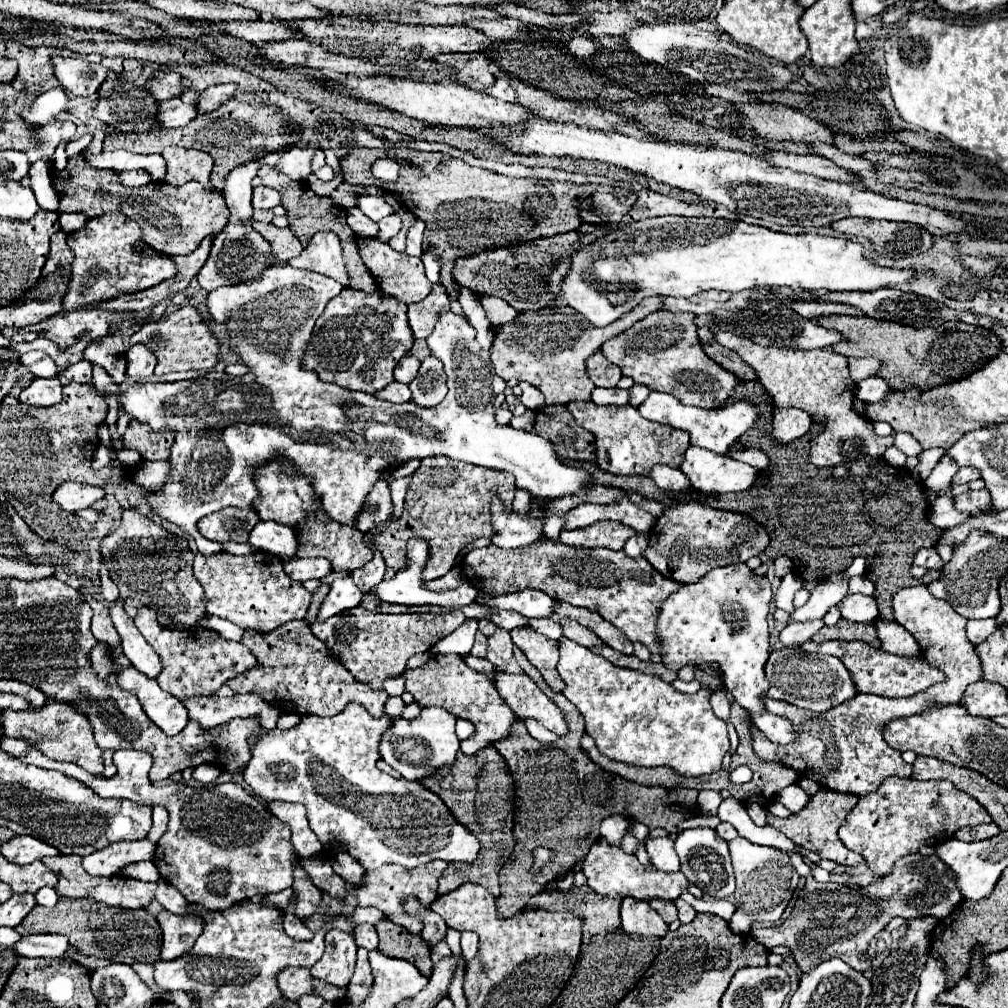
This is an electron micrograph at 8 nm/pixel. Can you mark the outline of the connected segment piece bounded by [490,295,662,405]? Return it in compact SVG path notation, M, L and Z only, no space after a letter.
M654 295L654 297L648 297L644 299L640 305L636 305L630 313L626 313L624 317L616 319L614 323L606 325L606 327L594 327L592 323L584 321L584 317L580 317L580 313L576 311L570 311L570 309L544 309L544 311L524 311L518 315L518 321L516 323L510 323L510 325L504 325L500 331L496 331L496 339L494 339L494 345L492 345L492 351L490 351L490 357L492 357L492 365L498 373L498 377L502 379L516 379L516 381L528 381L532 383L534 387L538 387L544 397L546 397L546 405L568 405L570 401L590 401L590 395L592 395L592 389L596 387L588 373L586 373L586 359L598 351L602 347L604 341L608 341L610 337L622 333L624 329L632 327L634 323L638 323L640 319L644 319L646 315L658 311L660 307L660 301L662 297L660 295Z

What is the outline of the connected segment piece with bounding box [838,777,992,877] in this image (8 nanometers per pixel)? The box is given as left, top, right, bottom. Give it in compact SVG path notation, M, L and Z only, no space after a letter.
M890 777L888 781L882 781L876 793L860 797L858 805L848 813L838 829L838 835L848 849L866 859L866 865L874 871L874 875L886 877L898 857L918 853L918 849L924 845L942 845L944 841L952 839L954 831L960 827L972 827L990 821L992 817L986 813L986 809L968 793L956 789L950 781Z

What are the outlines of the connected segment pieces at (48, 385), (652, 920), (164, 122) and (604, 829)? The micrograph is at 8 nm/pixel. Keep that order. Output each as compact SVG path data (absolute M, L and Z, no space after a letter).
M34 377L26 389L22 389L20 397L22 403L34 405L34 407L50 407L62 401L62 385L58 377L52 379L40 379Z
M626 897L622 901L620 911L622 911L622 929L630 935L664 937L668 933L668 925L650 907L648 901L636 901L634 897Z
M180 97L162 101L158 109L158 121L162 127L184 127L194 117L198 117L196 103L186 103Z
M614 815L614 817L608 817L602 821L600 825L600 835L604 841L608 841L610 845L620 845L622 839L624 839L624 831L628 831L628 821L620 815Z

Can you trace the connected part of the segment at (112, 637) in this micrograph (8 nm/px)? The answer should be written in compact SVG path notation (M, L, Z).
M80 587L80 593L86 597L88 605L90 605L92 611L94 611L94 617L92 617L92 635L94 635L98 641L102 641L102 643L106 643L106 645L110 645L110 647L118 647L120 635L116 633L116 629L114 629L114 625L112 625L112 619L110 619L110 613L108 613L108 609L104 607L104 603L102 603L102 601L96 601L86 587Z

